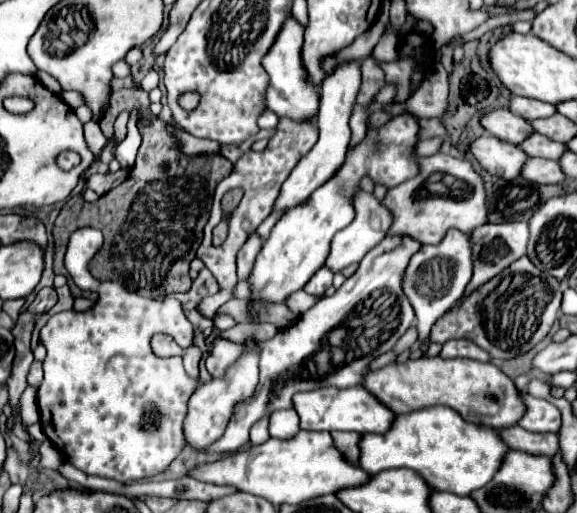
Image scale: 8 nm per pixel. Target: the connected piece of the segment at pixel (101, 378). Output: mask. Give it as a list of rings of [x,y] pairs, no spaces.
[[[80,228],[76,230],[72,236],[70,236],[70,242],[68,242],[68,252],[66,252],[66,270],[68,274],[72,276],[74,284],[82,290],[94,290],[100,294],[94,310],[90,312],[76,312],[76,310],[68,310],[68,312],[60,312],[60,314],[54,314],[48,324],[42,328],[40,332],[40,340],[44,342],[48,354],[44,358],[44,380],[38,388],[38,408],[40,408],[40,422],[42,422],[42,432],[48,436],[48,440],[64,454],[64,458],[78,470],[82,470],[84,474],[90,474],[90,476],[100,476],[100,478],[112,478],[116,482],[132,482],[132,480],[142,480],[142,478],[150,478],[150,476],[156,476],[160,472],[164,472],[170,462],[174,458],[178,458],[178,454],[184,450],[184,414],[188,412],[188,398],[194,394],[196,386],[198,386],[198,380],[190,378],[182,366],[182,358],[180,356],[172,356],[172,358],[158,358],[152,348],[150,348],[150,340],[156,332],[162,332],[162,334],[168,334],[176,340],[176,344],[180,348],[186,348],[192,344],[192,336],[194,336],[194,328],[192,324],[188,322],[188,318],[184,316],[184,310],[182,310],[182,304],[172,298],[172,296],[164,296],[164,298],[142,298],[138,294],[132,294],[128,290],[124,290],[124,286],[120,284],[114,284],[114,282],[102,282],[102,280],[96,280],[90,272],[88,272],[88,262],[92,260],[92,256],[100,250],[102,246],[102,234],[100,230],[96,228]]]

